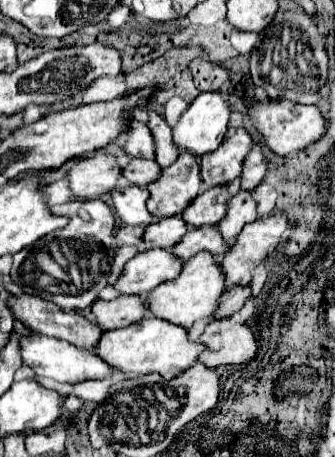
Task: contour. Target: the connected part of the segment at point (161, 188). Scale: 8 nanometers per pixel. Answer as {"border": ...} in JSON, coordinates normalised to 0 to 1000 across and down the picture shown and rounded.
{"border":[[[540,330],[528,352],[487,370],[475,396],[439,409],[451,422],[439,457],[475,479],[534,470],[534,462],[546,462],[594,427],[600,405],[594,344],[564,330]]]}

